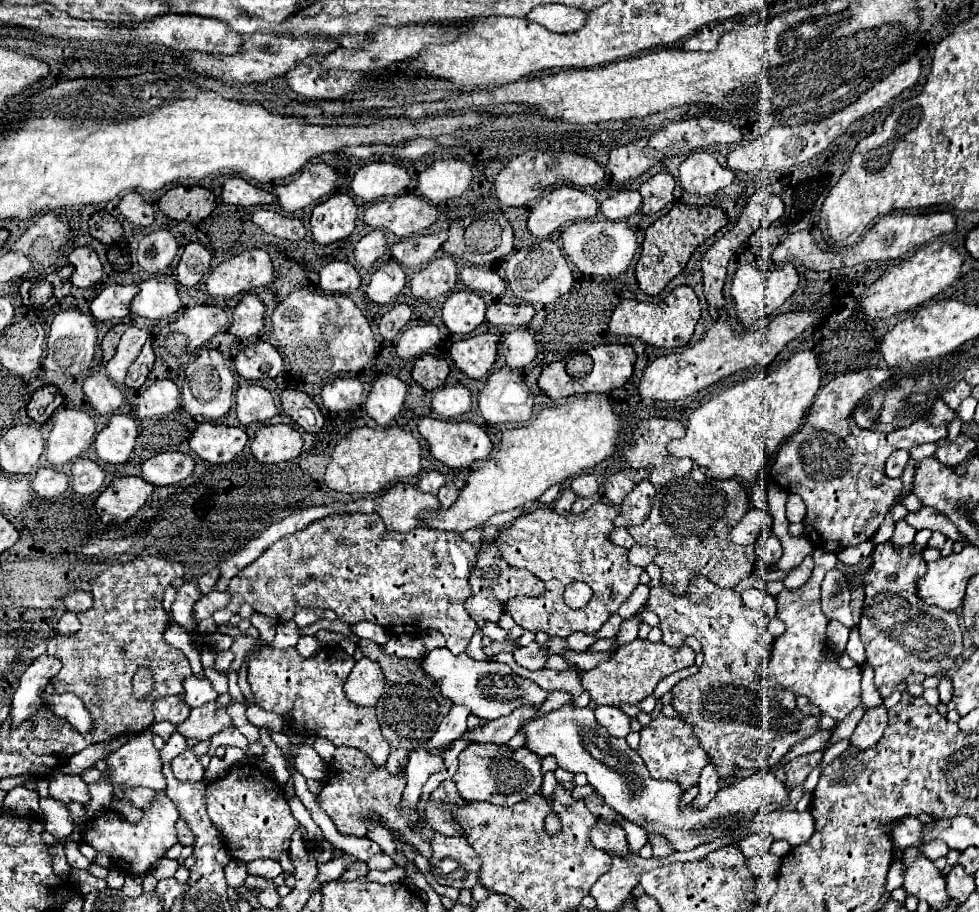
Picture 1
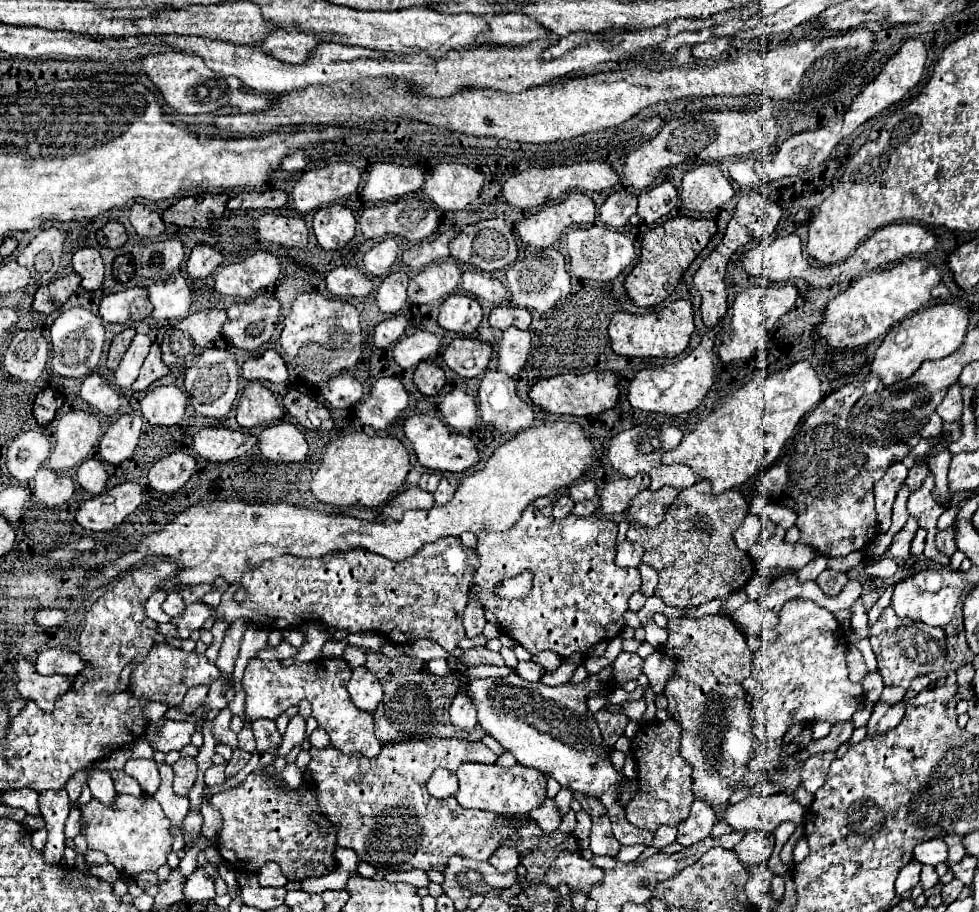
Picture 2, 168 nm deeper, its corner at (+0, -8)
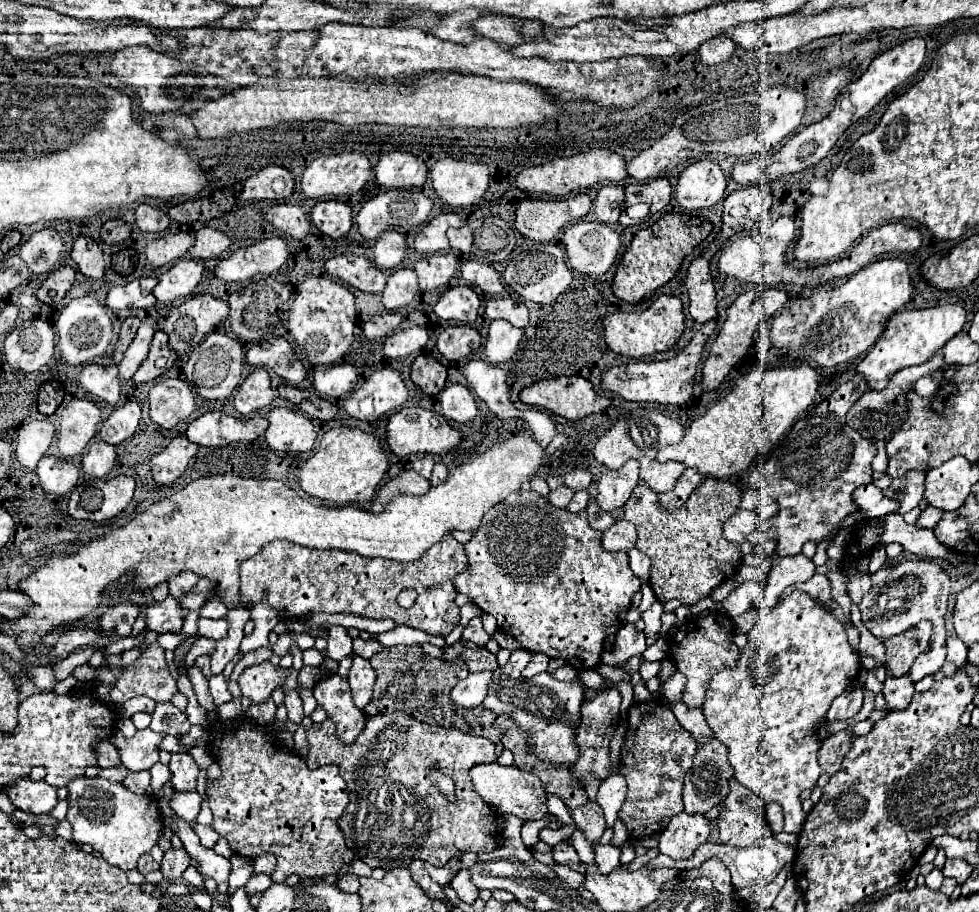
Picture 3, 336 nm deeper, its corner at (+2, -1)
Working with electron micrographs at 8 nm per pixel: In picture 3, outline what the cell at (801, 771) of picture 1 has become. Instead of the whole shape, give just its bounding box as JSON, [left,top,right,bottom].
[818,730,852,776]

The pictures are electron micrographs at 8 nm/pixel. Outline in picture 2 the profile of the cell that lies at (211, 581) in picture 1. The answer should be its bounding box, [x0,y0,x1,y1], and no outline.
[180,585,212,605]

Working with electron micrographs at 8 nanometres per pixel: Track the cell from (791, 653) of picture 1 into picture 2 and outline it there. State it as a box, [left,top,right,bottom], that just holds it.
[742,599,864,797]

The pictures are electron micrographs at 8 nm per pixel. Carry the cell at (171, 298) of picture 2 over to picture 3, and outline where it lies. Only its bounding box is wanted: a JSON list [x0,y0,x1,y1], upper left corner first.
[154,260,204,302]

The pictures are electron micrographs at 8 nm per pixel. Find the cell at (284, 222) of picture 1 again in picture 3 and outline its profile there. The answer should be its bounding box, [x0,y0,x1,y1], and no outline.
[266,204,310,240]

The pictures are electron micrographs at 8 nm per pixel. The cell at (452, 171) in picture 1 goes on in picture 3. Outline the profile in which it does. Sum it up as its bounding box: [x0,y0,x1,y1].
[430,158,490,206]

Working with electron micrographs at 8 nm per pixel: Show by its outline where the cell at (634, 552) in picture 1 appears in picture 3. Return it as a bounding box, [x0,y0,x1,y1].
[602,520,636,552]

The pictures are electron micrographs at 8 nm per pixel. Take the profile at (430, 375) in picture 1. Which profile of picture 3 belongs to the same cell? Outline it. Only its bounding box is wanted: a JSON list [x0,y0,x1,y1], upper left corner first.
[412,356,446,394]

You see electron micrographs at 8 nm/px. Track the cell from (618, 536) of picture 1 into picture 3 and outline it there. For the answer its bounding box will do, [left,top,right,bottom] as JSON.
[586,500,616,530]

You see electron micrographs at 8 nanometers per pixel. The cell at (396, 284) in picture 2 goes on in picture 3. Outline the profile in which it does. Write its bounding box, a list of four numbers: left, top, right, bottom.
[382,268,418,310]

